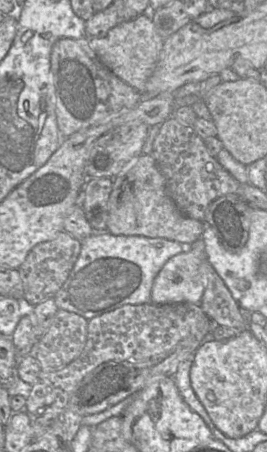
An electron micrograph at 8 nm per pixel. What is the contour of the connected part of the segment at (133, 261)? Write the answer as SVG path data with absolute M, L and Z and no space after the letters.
M93 232L81 242L81 251L68 278L53 297L61 310L76 313L87 320L128 304L151 302L151 290L155 277L173 256L189 250L187 244L166 238L113 235L109 232Z

